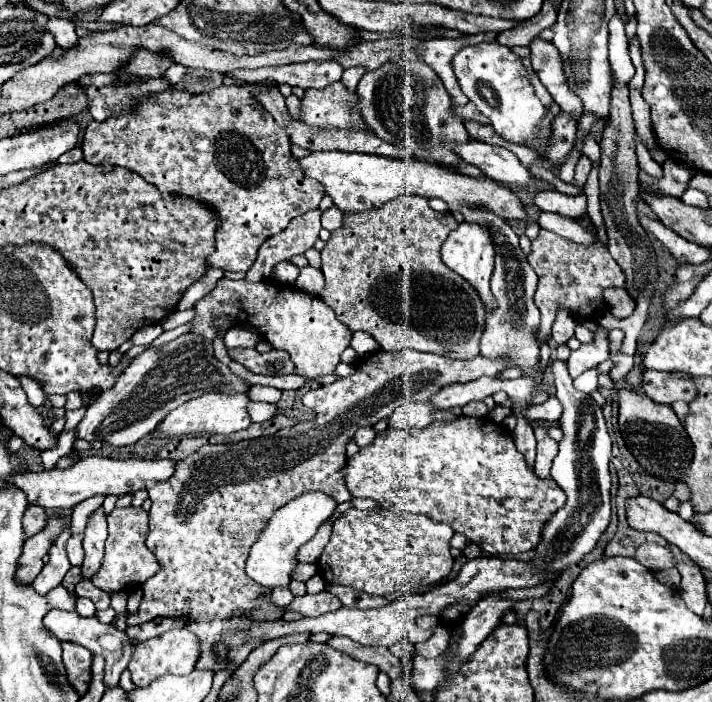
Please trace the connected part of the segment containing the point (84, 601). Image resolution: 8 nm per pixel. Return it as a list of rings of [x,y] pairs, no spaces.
[[[78,598],[76,600],[76,612],[80,616],[94,616],[96,614],[96,608],[94,608],[94,604],[92,604],[90,598]]]

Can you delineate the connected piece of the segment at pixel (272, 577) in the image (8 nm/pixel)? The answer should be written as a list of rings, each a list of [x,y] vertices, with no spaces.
[[[308,492],[308,494],[298,496],[296,500],[288,502],[286,506],[278,508],[272,514],[272,518],[268,520],[268,524],[262,530],[256,544],[250,548],[250,554],[246,560],[246,574],[256,584],[270,588],[270,590],[288,586],[292,582],[292,572],[298,566],[296,554],[298,554],[300,546],[306,544],[308,540],[312,540],[312,536],[316,534],[320,524],[332,516],[334,508],[336,508],[336,502],[322,492]]]

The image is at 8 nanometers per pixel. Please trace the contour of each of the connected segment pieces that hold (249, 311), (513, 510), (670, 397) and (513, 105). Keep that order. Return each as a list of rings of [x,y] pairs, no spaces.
[[[220,278],[216,286],[194,304],[194,318],[190,320],[190,332],[204,336],[206,340],[214,340],[220,334],[220,328],[214,324],[220,316],[230,318],[240,326],[256,328],[264,340],[268,340],[274,348],[286,350],[296,364],[296,374],[318,378],[324,374],[332,374],[340,364],[340,354],[350,346],[352,332],[344,326],[334,310],[324,304],[318,296],[296,290],[294,286],[280,286],[274,280],[230,280]]]
[[[460,416],[452,422],[432,422],[430,426],[426,428],[412,428],[412,430],[398,430],[398,428],[386,428],[382,434],[376,434],[376,438],[360,448],[354,456],[348,456],[346,460],[346,466],[344,466],[344,482],[346,482],[346,488],[352,496],[360,496],[360,498],[372,498],[376,500],[382,508],[386,510],[392,510],[396,514],[424,514],[424,516],[430,516],[432,520],[438,520],[442,524],[450,524],[454,528],[454,532],[460,532],[464,534],[470,542],[478,544],[480,548],[492,552],[494,556],[516,556],[520,552],[528,552],[528,550],[534,550],[540,540],[542,540],[542,528],[546,526],[546,522],[566,504],[566,494],[564,490],[552,480],[552,478],[546,478],[542,480],[534,468],[528,466],[526,458],[522,452],[518,452],[514,440],[512,440],[512,434],[510,430],[504,426],[504,424],[496,424],[492,422],[488,416],[484,418],[472,418],[472,416]]]
[[[646,370],[642,376],[642,384],[644,394],[660,404],[672,404],[676,400],[690,402],[696,396],[696,388],[690,380],[660,370]]]
[[[484,42],[462,48],[454,56],[452,66],[462,92],[484,116],[490,118],[496,134],[512,144],[534,148],[534,142],[540,138],[540,124],[544,120],[546,108],[526,78],[528,72],[522,66],[522,60],[510,48],[500,46],[498,42]]]

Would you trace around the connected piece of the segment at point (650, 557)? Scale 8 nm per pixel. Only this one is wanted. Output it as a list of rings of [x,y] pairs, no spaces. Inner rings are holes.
[[[642,544],[642,546],[638,546],[634,558],[640,560],[652,572],[660,572],[660,570],[672,568],[676,564],[670,550],[666,546],[658,546],[658,544]]]

